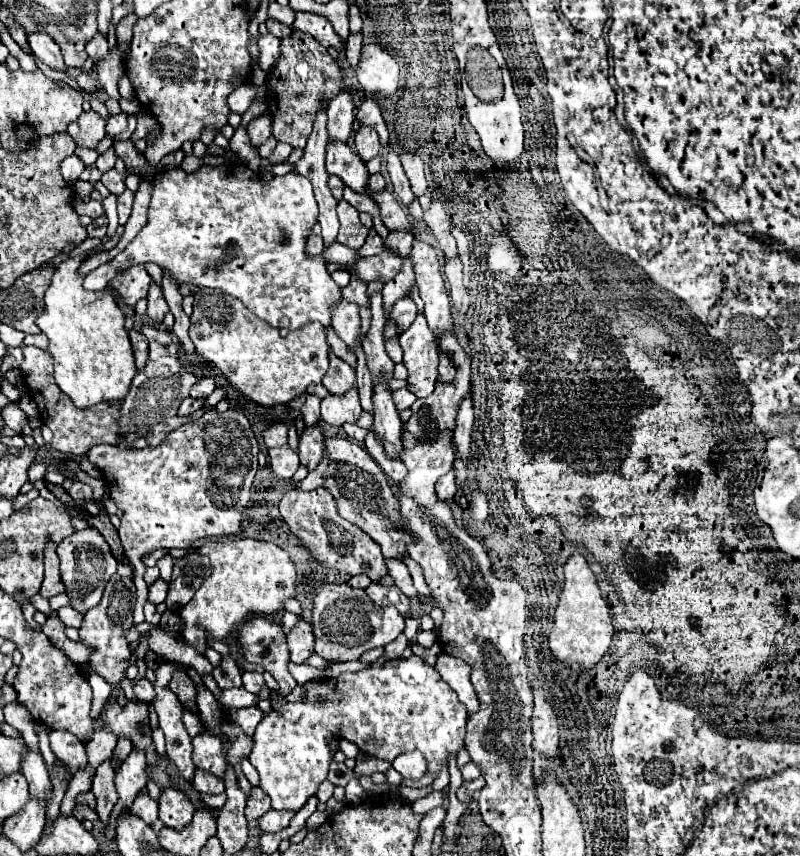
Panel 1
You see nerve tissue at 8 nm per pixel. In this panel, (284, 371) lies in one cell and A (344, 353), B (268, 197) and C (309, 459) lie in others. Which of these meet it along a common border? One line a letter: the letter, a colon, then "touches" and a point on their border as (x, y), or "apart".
A: touches (326, 339)
B: touches (258, 316)
C: apart

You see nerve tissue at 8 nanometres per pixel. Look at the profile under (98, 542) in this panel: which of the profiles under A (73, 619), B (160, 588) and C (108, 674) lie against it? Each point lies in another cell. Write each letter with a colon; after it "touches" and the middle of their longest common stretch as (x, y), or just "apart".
A: touches (76, 610)
B: apart
C: touches (102, 594)

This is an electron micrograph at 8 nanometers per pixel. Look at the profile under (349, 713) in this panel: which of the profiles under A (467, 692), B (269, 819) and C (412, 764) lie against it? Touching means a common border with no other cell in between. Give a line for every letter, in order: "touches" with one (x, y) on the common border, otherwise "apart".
A: touches (451, 688)
B: touches (283, 809)
C: touches (417, 751)

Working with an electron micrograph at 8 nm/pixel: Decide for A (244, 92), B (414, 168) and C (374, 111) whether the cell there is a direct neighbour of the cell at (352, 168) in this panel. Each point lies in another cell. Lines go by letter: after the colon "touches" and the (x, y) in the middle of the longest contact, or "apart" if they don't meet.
A: apart
B: apart
C: apart

